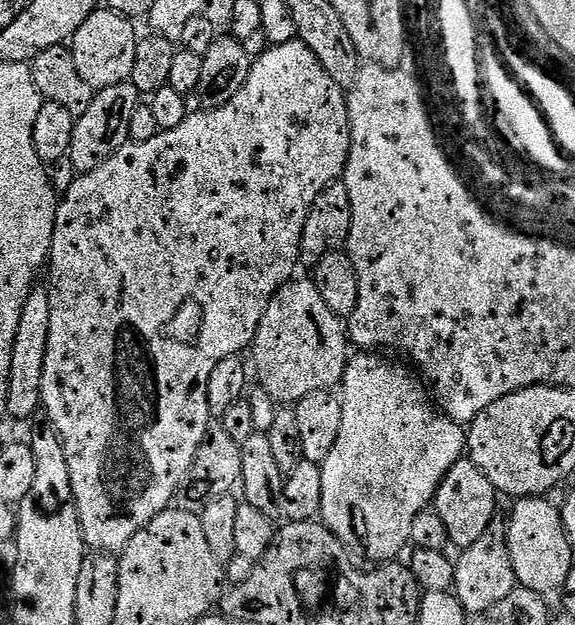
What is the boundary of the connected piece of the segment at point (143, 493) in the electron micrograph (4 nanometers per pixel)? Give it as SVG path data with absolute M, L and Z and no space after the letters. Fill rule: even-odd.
M294 40L287 44L279 44L278 46L269 46L261 55L252 59L249 67L249 78L243 84L243 88L239 88L239 92L235 92L235 96L231 96L231 100L227 100L223 106L216 108L201 108L201 111L190 113L183 120L183 124L179 124L179 128L171 128L157 133L151 140L143 140L142 142L126 142L123 148L119 148L119 152L115 152L103 164L99 164L99 168L95 168L86 174L77 174L74 182L66 188L65 194L60 195L57 203L57 215L55 216L55 232L51 240L51 248L49 249L49 261L47 263L47 275L49 274L49 286L47 285L47 293L49 295L49 307L51 308L51 328L47 336L47 352L43 360L43 380L41 381L41 404L43 414L46 414L48 425L57 431L59 440L63 444L63 456L67 456L67 472L71 472L71 492L75 496L75 504L77 505L77 515L79 516L79 524L81 531L85 537L86 547L93 552L120 552L125 549L125 545L133 539L135 532L139 532L151 520L155 520L155 516L159 516L163 511L170 509L174 505L177 497L177 489L181 486L182 480L187 476L187 472L191 468L191 464L195 460L195 456L199 452L199 444L203 444L205 435L211 429L211 415L209 413L209 405L207 404L207 380L211 380L211 372L215 372L215 364L219 364L219 360L227 360L228 358L240 355L242 352L248 351L253 345L253 337L259 328L259 324L263 320L263 312L267 308L267 304L275 296L275 292L284 283L290 281L294 277L293 274L297 270L297 262L302 261L301 256L301 237L303 236L303 228L305 221L315 204L315 196L319 196L319 192L323 192L334 182L338 181L345 173L345 165L349 159L349 104L347 94L342 87L337 86L335 80L331 78L324 70L322 64L316 59L315 53L307 44Z

